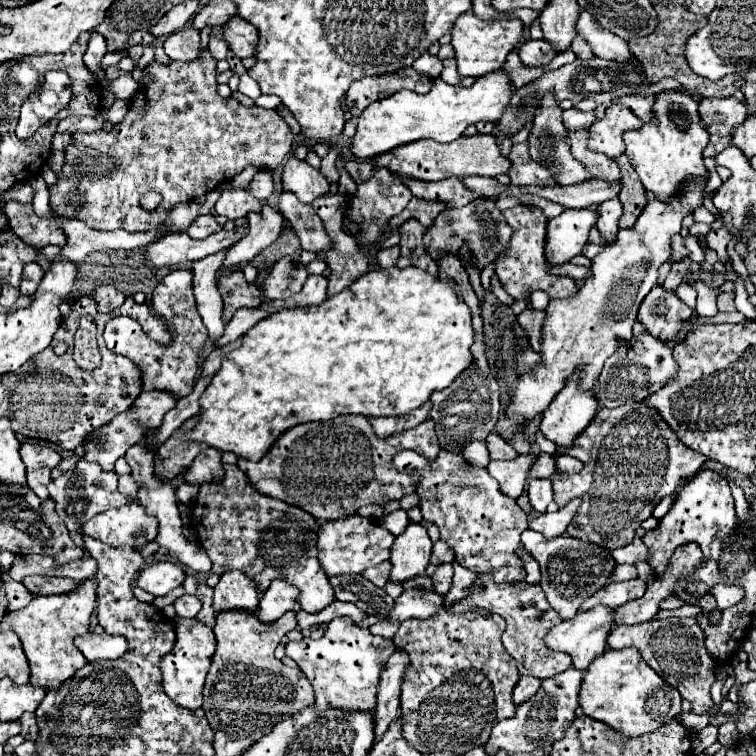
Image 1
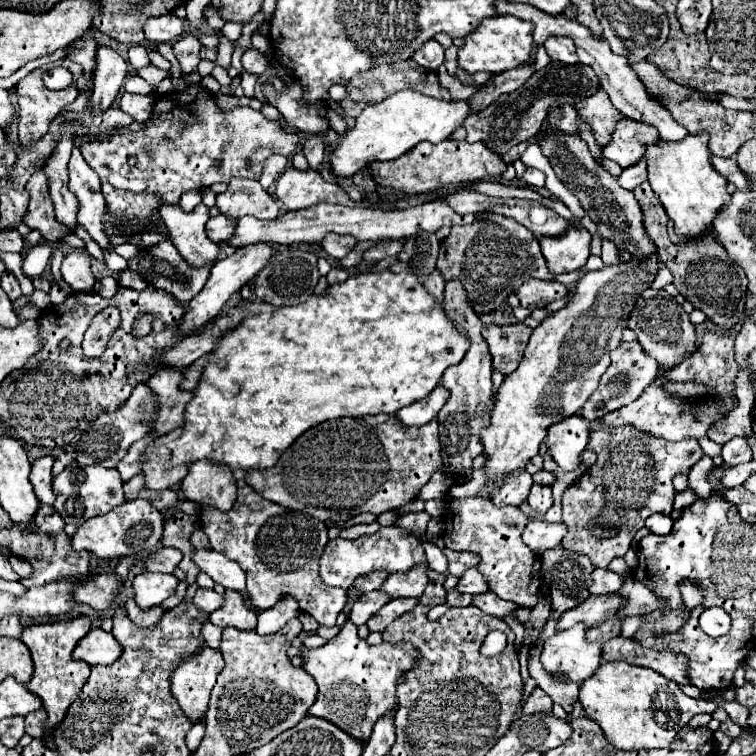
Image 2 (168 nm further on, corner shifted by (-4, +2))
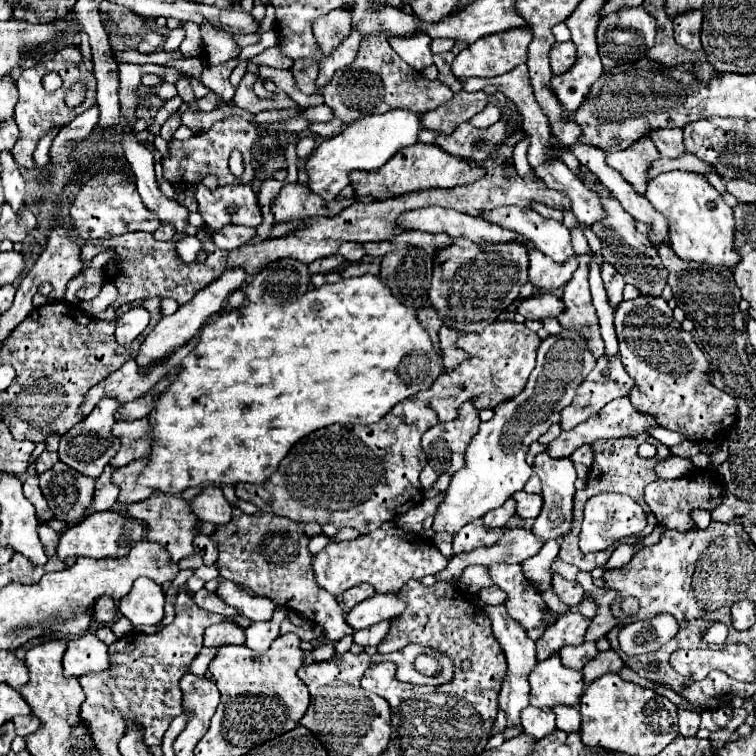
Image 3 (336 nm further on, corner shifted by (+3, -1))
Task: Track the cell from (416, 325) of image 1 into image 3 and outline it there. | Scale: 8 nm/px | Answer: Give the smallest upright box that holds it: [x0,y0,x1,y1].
[138,274,442,494]

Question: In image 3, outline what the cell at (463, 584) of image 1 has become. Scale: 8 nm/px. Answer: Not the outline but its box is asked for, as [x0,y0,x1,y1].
[482,606,536,740]

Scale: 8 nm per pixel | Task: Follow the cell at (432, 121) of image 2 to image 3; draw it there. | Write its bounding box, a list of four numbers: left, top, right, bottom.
[306,110,422,200]

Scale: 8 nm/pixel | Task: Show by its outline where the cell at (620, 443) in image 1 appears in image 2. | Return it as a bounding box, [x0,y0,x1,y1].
[561,421,703,567]

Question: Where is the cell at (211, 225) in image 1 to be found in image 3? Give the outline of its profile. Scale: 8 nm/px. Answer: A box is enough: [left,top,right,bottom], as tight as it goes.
[210,226,256,250]

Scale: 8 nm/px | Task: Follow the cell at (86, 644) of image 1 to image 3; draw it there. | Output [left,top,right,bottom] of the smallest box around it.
[64,634,110,676]

